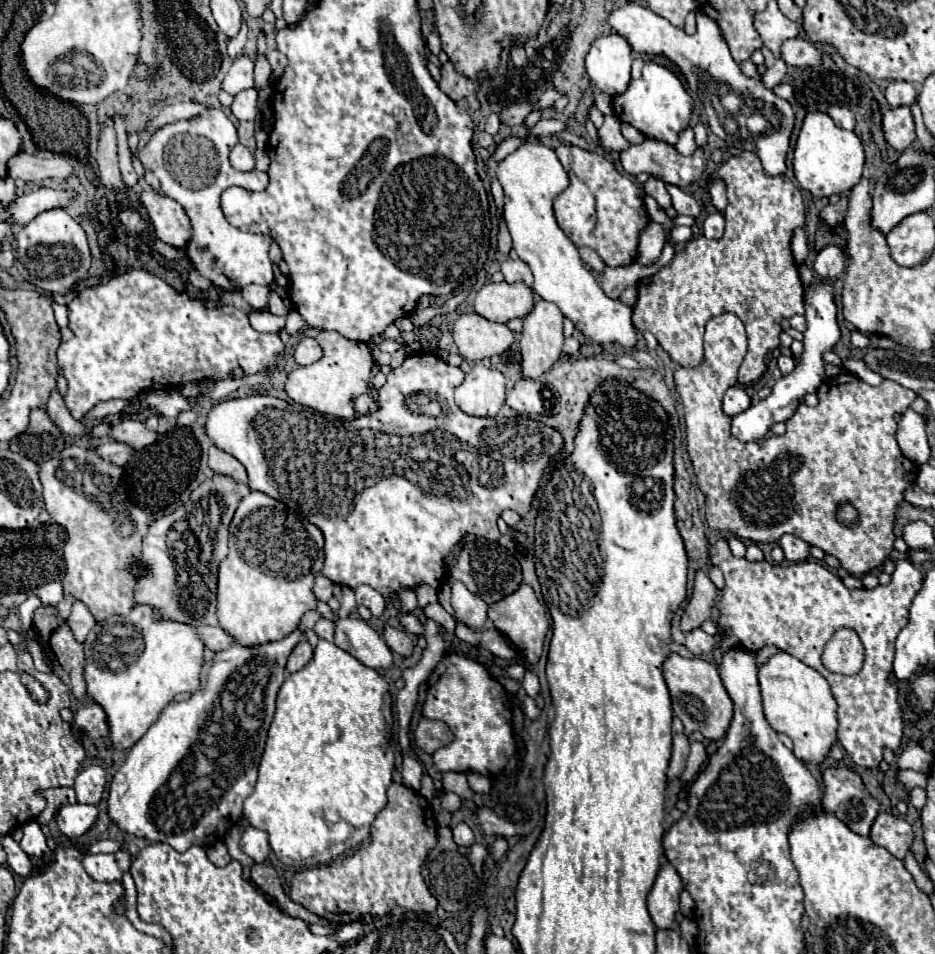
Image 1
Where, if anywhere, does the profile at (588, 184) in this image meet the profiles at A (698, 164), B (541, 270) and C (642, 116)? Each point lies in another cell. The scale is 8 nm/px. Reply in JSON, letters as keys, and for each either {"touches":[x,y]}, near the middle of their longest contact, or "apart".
{"A":{"touches":[626,173]},"B":{"touches":[558,195]},"C":"apart"}

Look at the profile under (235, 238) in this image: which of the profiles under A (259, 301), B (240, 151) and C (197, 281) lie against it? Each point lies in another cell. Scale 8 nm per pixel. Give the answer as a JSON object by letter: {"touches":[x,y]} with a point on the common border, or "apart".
{"A":{"touches":[254,283]},"B":{"touches":[232,165]},"C":{"touches":[202,275]}}

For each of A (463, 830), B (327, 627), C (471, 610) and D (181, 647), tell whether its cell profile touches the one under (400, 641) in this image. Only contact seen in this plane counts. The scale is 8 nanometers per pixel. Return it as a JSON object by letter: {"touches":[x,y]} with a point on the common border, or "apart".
{"A":"apart","B":"apart","C":"apart","D":"apart"}

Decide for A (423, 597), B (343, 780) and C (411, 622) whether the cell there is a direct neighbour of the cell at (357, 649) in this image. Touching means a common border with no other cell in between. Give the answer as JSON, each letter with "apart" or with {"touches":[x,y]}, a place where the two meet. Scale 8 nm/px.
{"A":"apart","B":{"touches":[354,657]},"C":"apart"}

